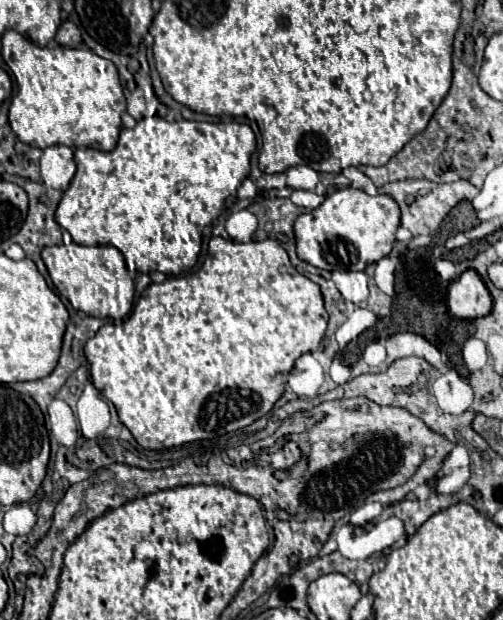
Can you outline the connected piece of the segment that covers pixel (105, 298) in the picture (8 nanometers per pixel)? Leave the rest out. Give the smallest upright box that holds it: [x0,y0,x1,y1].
[42,244,134,320]

